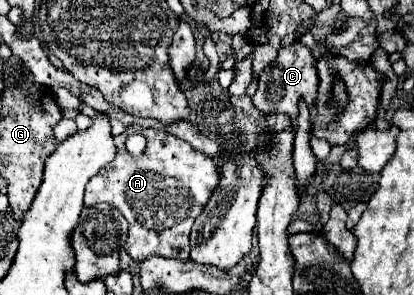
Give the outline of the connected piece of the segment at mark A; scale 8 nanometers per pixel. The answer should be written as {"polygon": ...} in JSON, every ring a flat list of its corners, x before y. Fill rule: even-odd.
{"polygon":[[137,124,128,125,123,135,115,137,115,145,117,157,87,183,85,205,107,201,125,215,129,221,125,251,135,261,143,261,151,255,187,261,191,225,211,191,219,185,219,165,209,155,195,151,187,141],[136,133,147,137,147,149,141,157,131,157,125,149,126,138]]}

